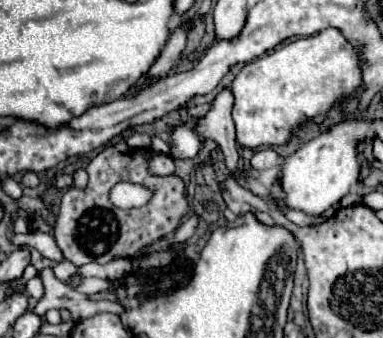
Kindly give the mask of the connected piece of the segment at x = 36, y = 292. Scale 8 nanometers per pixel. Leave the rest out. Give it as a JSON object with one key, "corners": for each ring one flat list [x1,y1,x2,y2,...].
{"corners":[[39,275,27,281,27,293,29,293,33,299,37,299,37,301,43,299,43,295,45,295,45,287,43,287,43,281,39,279]]}

